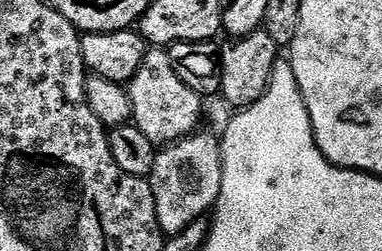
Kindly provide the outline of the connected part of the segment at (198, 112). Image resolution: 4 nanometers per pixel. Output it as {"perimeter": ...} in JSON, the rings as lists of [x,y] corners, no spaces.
{"perimeter":[[[147,50],[140,69],[136,69],[136,77],[128,84],[132,103],[133,126],[148,137],[155,145],[169,145],[177,139],[189,139],[199,130],[198,122],[202,119],[203,96],[197,95],[180,77],[176,77],[176,69],[172,69],[169,50]]]}

